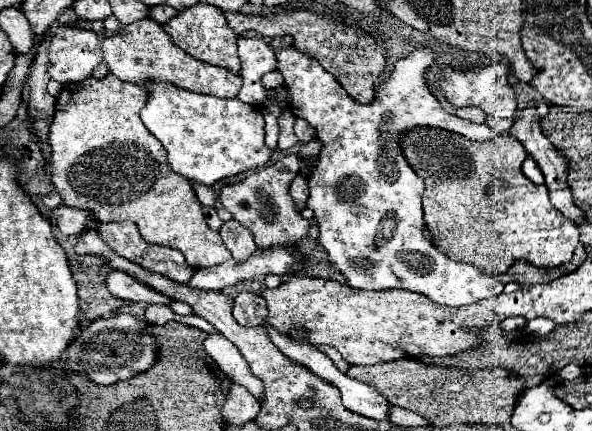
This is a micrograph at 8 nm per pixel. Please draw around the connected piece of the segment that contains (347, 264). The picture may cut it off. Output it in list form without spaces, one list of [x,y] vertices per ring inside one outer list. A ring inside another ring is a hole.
[[[289,46],[283,50],[280,50],[278,54],[278,70],[280,74],[284,76],[284,84],[290,92],[290,110],[294,116],[298,118],[304,118],[308,124],[312,124],[316,128],[316,134],[318,134],[318,140],[324,144],[322,152],[320,152],[320,160],[318,160],[318,166],[312,170],[310,178],[308,178],[308,186],[310,186],[310,196],[308,196],[308,202],[306,206],[314,212],[314,218],[318,222],[318,228],[320,228],[320,244],[324,246],[324,250],[328,252],[328,258],[332,264],[336,264],[336,268],[342,272],[342,276],[346,278],[346,284],[350,288],[356,288],[356,290],[388,290],[388,288],[402,288],[402,290],[410,290],[410,292],[418,292],[418,294],[424,294],[428,296],[430,300],[438,302],[438,304],[444,304],[444,306],[466,306],[466,304],[474,304],[478,300],[484,300],[484,298],[494,298],[498,296],[502,290],[504,290],[504,284],[492,276],[486,276],[486,274],[480,274],[480,270],[472,264],[464,264],[464,262],[454,262],[450,260],[446,254],[442,254],[430,240],[424,238],[424,212],[422,212],[422,192],[424,192],[424,182],[422,178],[416,176],[416,172],[410,168],[410,164],[406,162],[404,154],[402,154],[402,148],[400,148],[400,136],[408,130],[408,128],[414,128],[414,126],[436,126],[436,128],[444,128],[444,130],[450,130],[450,132],[456,132],[456,134],[462,134],[466,136],[468,140],[490,140],[494,138],[494,130],[488,126],[488,124],[472,124],[468,120],[462,120],[462,118],[456,118],[448,112],[442,110],[442,106],[438,104],[438,100],[432,96],[432,92],[428,90],[426,86],[426,78],[424,78],[424,72],[426,68],[430,68],[432,64],[436,62],[436,54],[430,50],[430,48],[416,48],[408,58],[404,60],[398,60],[396,62],[396,68],[392,72],[392,76],[376,88],[376,98],[374,102],[370,104],[358,104],[354,102],[346,92],[344,88],[338,84],[336,78],[332,78],[332,74],[328,74],[316,60],[312,60],[310,56],[302,54],[300,50],[296,50],[295,47]]]

